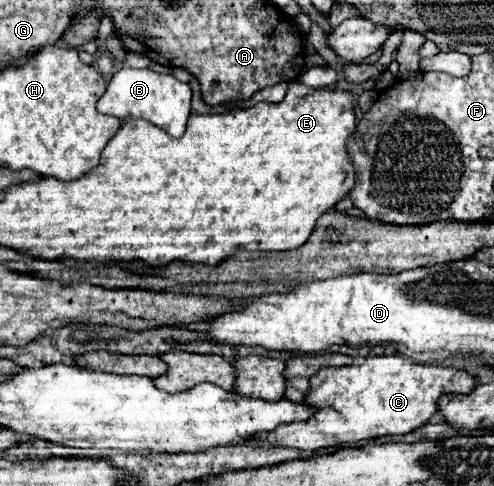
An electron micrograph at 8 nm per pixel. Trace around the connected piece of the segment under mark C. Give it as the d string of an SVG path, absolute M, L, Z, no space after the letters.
M370 356L360 366L324 368L316 372L304 398L304 404L316 408L308 422L292 422L270 434L258 432L252 440L314 452L386 434L408 434L438 412L438 398L442 394L468 394L474 386L476 380L464 370L414 364L402 356Z

